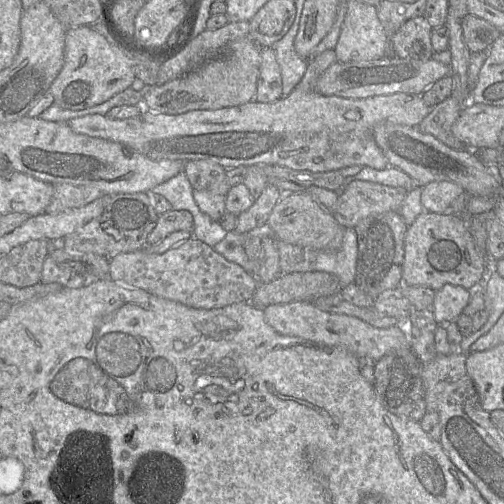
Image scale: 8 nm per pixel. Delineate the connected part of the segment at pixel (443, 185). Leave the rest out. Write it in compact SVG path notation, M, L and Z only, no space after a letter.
M451 181L430 182L421 190L421 204L424 211L445 213L452 202L464 192L463 188Z

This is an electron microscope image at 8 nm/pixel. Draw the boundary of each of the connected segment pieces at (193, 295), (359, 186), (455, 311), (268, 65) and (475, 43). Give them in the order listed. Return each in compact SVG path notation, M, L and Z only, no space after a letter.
M193 236L162 254L150 253L145 247L119 253L109 259L108 278L191 308L205 310L249 302L258 286L257 279L241 266L226 260L211 246Z
M353 181L338 197L333 209L336 221L345 228L354 228L357 223L370 216L389 211L399 211L407 191L400 187L391 187L370 181Z
M444 285L435 292L431 309L437 324L448 324L463 314L472 291L458 285Z
M272 47L261 48L261 63L254 100L272 103L282 98L282 78Z
M467 13L461 20L462 37L471 53L488 51L501 32L488 21Z

